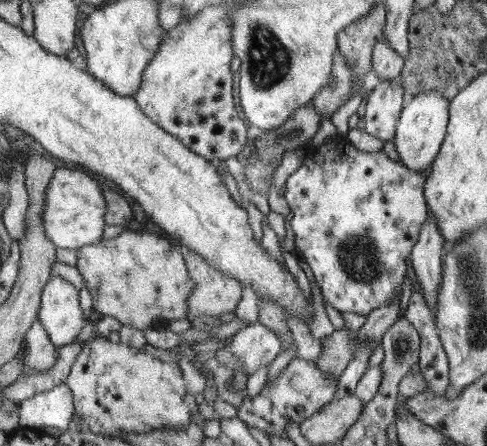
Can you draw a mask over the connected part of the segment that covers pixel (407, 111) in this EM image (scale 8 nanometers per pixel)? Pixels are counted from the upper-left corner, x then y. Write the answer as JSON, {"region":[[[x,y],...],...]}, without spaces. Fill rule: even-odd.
{"region":[[[439,91],[419,94],[407,98],[404,102],[404,107],[396,125],[394,144],[404,165],[421,175],[422,171],[431,166],[439,153],[441,144],[444,142],[449,121],[449,102]]]}

